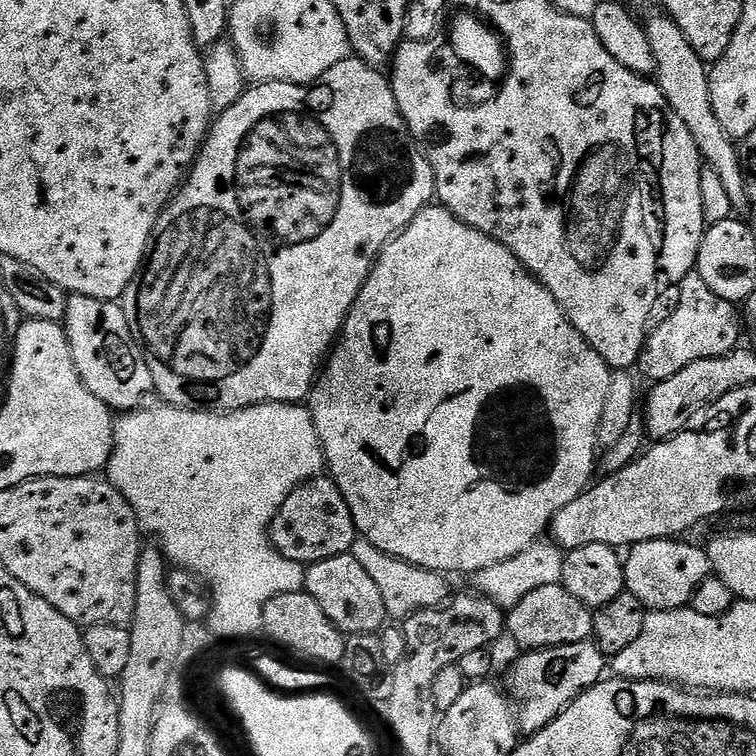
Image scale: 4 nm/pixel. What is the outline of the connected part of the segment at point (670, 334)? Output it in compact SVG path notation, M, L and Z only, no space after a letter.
M689 272L686 279L680 281L678 291L680 301L676 309L657 328L655 325L644 341L638 372L648 382L674 378L674 374L678 374L678 370L686 370L690 362L735 352L742 340L742 316L737 305L731 300L718 298L718 294L714 294L714 290L702 282L699 272Z

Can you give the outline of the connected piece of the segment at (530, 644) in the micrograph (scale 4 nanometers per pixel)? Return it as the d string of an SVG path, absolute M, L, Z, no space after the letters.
M559 583L554 586L542 586L542 590L534 590L531 594L526 594L518 606L510 609L506 616L506 632L516 644L521 644L524 650L539 650L542 648L553 648L554 646L566 646L574 642L582 642L592 636L593 609L588 608L574 594L565 590L564 585Z

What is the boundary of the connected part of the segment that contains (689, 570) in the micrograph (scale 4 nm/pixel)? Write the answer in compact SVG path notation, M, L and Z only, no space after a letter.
M687 539L651 540L633 544L623 557L624 586L627 592L634 594L645 609L653 612L665 612L675 608L687 608L694 598L694 590L712 572L707 551L696 544L687 544Z

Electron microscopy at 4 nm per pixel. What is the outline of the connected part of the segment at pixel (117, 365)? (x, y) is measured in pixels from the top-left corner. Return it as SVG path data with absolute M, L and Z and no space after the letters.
M68 296L68 305L64 311L62 327L68 345L70 346L70 358L74 358L74 366L78 370L78 378L82 378L82 386L94 394L106 407L113 410L135 410L145 403L149 395L153 395L152 375L150 366L146 366L146 358L142 350L136 345L134 334L126 322L126 314L123 307L114 300L99 300L89 296Z

